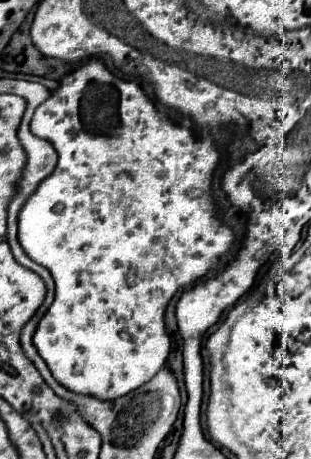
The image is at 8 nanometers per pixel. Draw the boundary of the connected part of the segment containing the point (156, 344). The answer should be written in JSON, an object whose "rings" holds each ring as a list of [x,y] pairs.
{"rings":[[[89,59],[87,63],[79,65],[75,71],[63,75],[59,81],[59,87],[51,91],[49,99],[41,103],[35,109],[35,115],[31,119],[31,133],[53,143],[57,151],[57,167],[55,171],[43,179],[37,189],[27,197],[25,205],[19,211],[19,243],[25,249],[25,253],[39,265],[47,267],[55,279],[55,301],[51,303],[49,311],[43,315],[43,319],[37,325],[37,331],[33,335],[33,345],[39,351],[39,355],[49,365],[53,377],[67,387],[73,393],[79,395],[93,395],[103,401],[119,399],[127,395],[129,391],[135,391],[137,387],[145,385],[149,379],[157,375],[157,371],[165,365],[171,341],[165,331],[165,307],[171,301],[171,297],[183,289],[189,283],[195,283],[197,279],[211,273],[221,257],[231,251],[235,243],[235,231],[232,223],[217,217],[217,203],[211,191],[213,185],[213,173],[220,165],[220,146],[218,139],[211,138],[211,135],[200,136],[189,127],[181,127],[173,123],[167,113],[163,113],[141,89],[137,81],[127,81],[117,77],[109,65],[109,59]]]}

